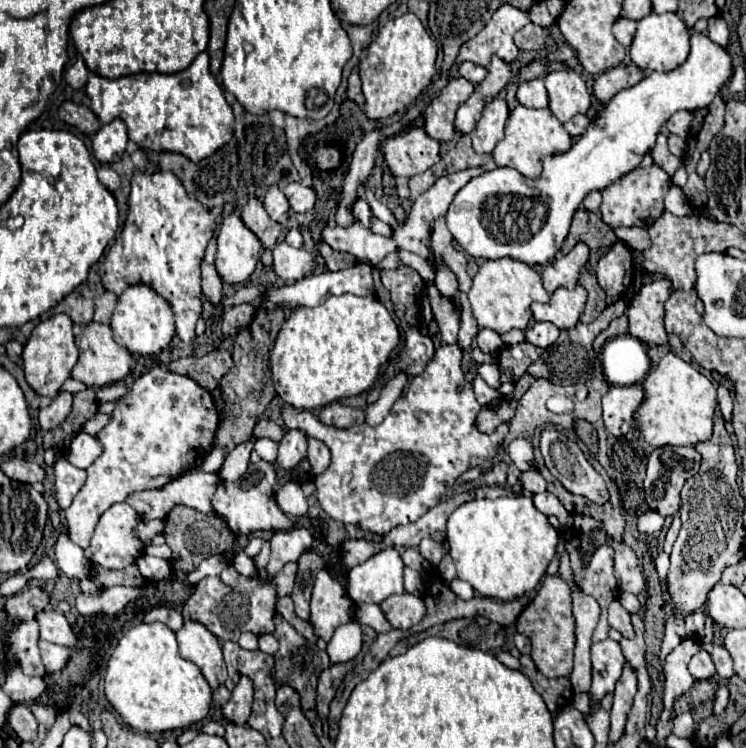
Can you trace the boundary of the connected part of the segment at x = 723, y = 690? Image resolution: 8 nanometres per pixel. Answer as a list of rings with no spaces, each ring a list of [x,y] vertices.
[[[719,682],[719,688],[717,688],[717,698],[715,698],[715,714],[721,714],[725,710],[729,702],[729,690],[725,686],[725,682]]]

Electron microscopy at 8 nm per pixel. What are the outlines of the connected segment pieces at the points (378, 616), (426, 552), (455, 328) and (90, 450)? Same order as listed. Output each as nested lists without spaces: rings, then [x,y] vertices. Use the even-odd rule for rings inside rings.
[[[377,604],[357,606],[357,610],[355,610],[355,620],[357,620],[359,624],[367,624],[367,626],[371,626],[377,634],[381,634],[381,632],[389,632],[389,630],[391,630],[389,622],[385,620],[385,616],[381,614],[381,608],[379,608]]]
[[[429,538],[423,539],[419,544],[419,551],[421,555],[428,560],[433,566],[439,566],[443,556],[447,554],[445,544],[435,542]]]
[[[429,282],[429,290],[433,290],[433,298],[431,298],[431,306],[433,306],[433,316],[437,320],[437,326],[439,326],[439,334],[441,334],[441,340],[445,344],[453,344],[457,342],[457,332],[459,332],[459,314],[453,306],[451,300],[447,298],[441,298],[441,294],[437,294],[433,282]]]
[[[79,432],[71,446],[69,446],[69,452],[65,454],[65,458],[77,466],[77,468],[87,468],[95,462],[95,458],[101,454],[101,444],[97,442],[97,438],[91,438],[89,434],[85,432]]]

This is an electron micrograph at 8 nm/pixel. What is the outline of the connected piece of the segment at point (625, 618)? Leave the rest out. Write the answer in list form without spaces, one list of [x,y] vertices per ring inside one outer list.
[[[615,600],[611,606],[609,606],[609,624],[613,628],[617,628],[621,634],[625,636],[631,636],[633,634],[633,626],[631,626],[631,614],[621,606],[619,600]]]

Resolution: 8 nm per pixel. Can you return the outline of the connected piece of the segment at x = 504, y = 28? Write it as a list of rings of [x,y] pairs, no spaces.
[[[503,4],[487,22],[485,30],[481,30],[473,42],[465,42],[465,46],[461,46],[455,68],[459,68],[463,62],[475,62],[487,68],[491,56],[499,56],[503,62],[513,62],[519,56],[513,36],[529,22],[531,20],[527,12],[521,12],[511,4]]]

